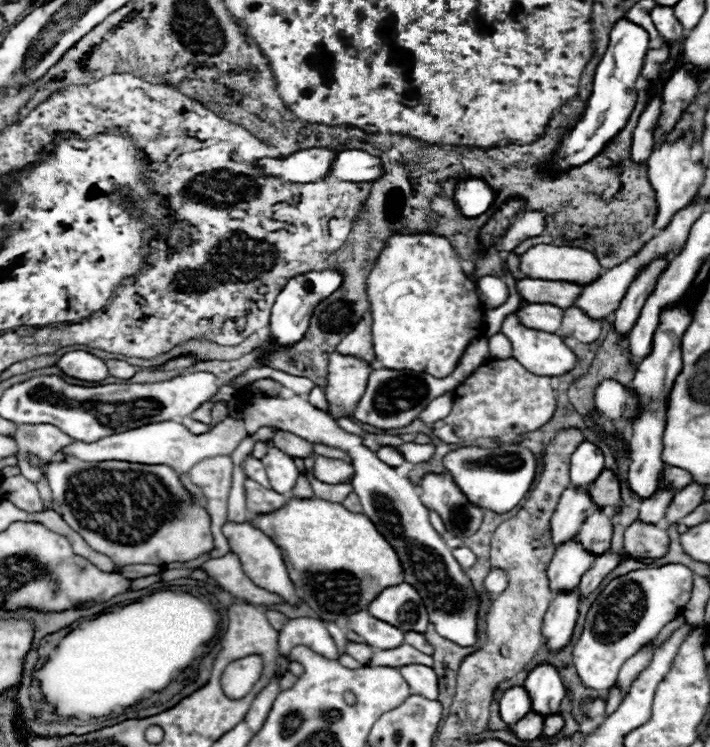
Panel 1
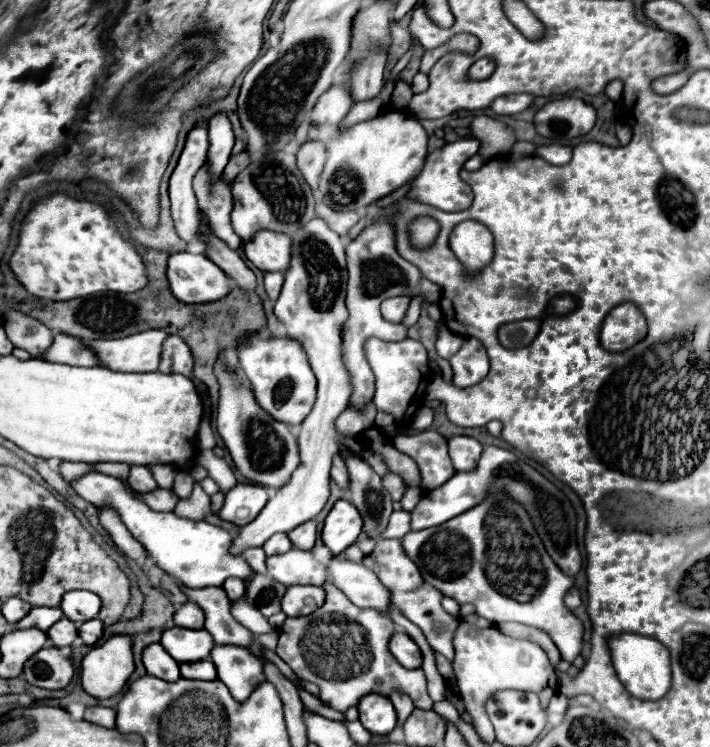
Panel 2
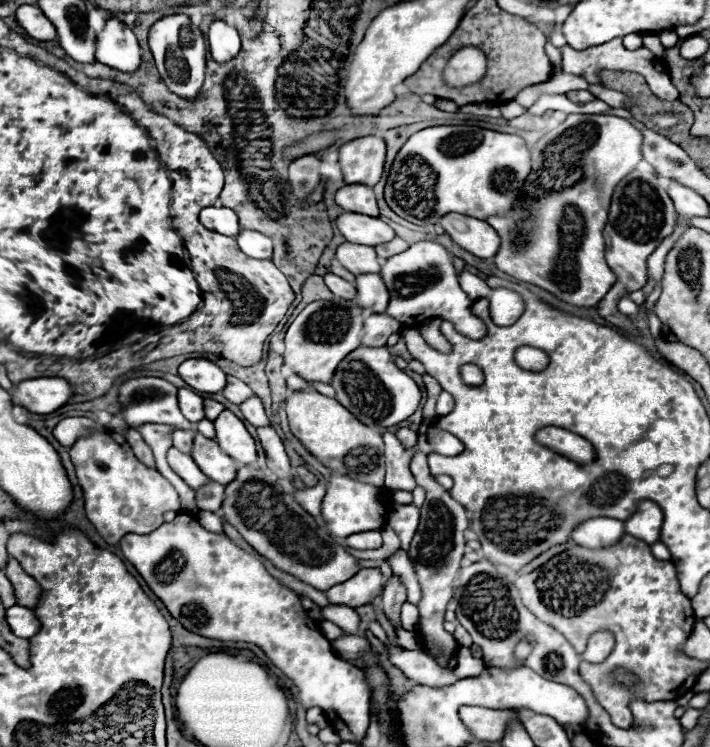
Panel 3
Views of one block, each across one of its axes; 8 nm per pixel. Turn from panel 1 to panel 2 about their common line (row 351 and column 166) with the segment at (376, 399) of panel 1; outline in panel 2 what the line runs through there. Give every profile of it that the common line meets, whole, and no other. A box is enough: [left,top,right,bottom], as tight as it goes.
[150,464,178,488]

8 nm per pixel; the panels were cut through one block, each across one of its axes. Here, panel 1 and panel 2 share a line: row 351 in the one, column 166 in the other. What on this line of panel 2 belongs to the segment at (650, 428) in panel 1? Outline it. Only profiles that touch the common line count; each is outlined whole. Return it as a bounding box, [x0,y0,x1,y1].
[142,644,180,682]

